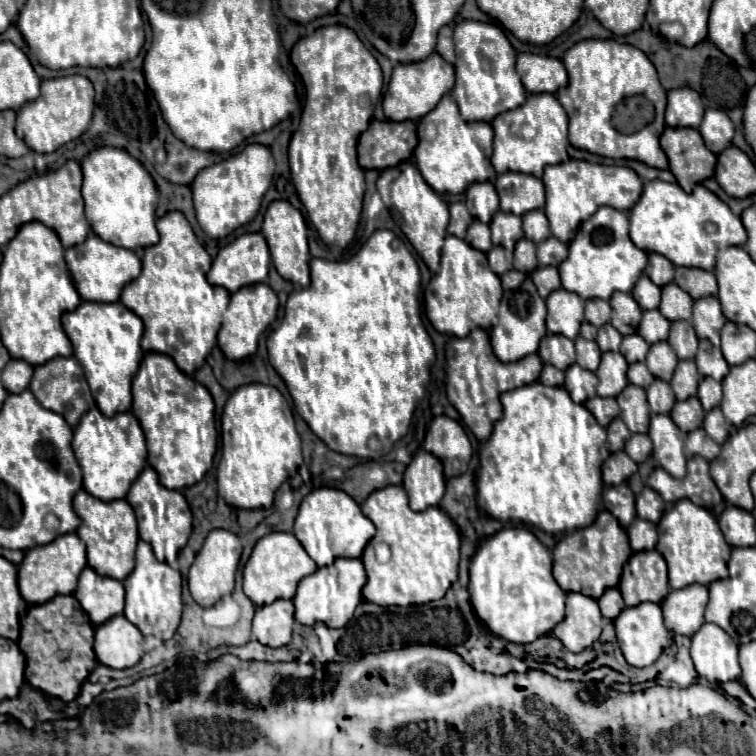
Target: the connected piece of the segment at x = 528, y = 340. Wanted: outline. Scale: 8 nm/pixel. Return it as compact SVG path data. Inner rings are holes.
M526 279L518 289L506 291L500 311L498 311L498 325L490 331L490 345L494 355L500 361L518 361L530 353L538 351L540 339L546 335L546 303L538 297L534 283Z

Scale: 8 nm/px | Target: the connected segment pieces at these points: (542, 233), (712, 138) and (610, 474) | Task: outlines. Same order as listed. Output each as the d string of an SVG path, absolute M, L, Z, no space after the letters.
M536 209L536 211L526 213L526 217L522 217L522 223L524 223L526 239L540 243L540 241L550 237L550 227L548 227L548 219L546 219L544 211Z
M706 109L698 131L702 133L702 139L712 153L722 153L726 147L732 145L734 125L730 117L720 109Z
M618 451L618 453L612 453L608 457L608 461L604 463L602 479L604 479L606 487L620 485L620 483L624 483L636 471L638 471L638 465L634 461L630 461L630 457L626 457L624 451Z

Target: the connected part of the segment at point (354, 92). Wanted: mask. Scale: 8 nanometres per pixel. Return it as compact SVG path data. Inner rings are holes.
M344 25L322 27L310 37L300 39L290 53L290 61L300 73L306 89L306 103L302 111L302 121L292 135L288 160L291 180L302 205L306 207L308 219L314 223L320 239L328 247L344 249L358 229L362 197L364 197L364 169L358 165L357 145L360 133L364 133L373 118L374 107L382 97L383 76L378 61L362 45L356 33Z

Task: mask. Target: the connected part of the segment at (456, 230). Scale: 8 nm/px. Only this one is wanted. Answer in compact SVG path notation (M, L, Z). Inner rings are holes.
M452 203L450 205L450 225L448 225L448 233L464 239L468 225L472 223L472 215L468 213L464 203Z

